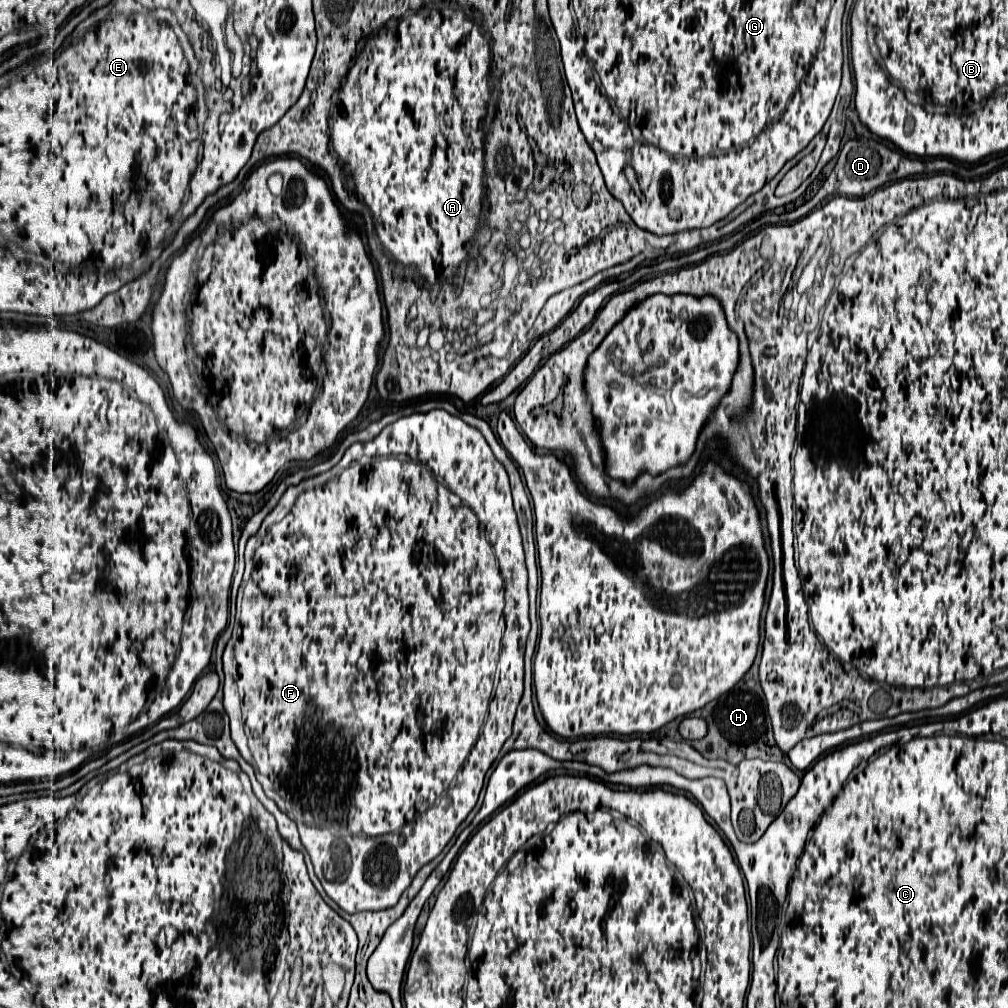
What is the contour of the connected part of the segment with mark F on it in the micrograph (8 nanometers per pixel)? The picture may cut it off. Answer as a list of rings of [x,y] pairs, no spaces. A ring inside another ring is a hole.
[[[432,409],[428,413],[414,413],[408,417],[398,419],[396,423],[388,425],[382,429],[382,433],[368,441],[368,443],[356,443],[344,453],[344,457],[336,467],[332,467],[330,471],[319,474],[312,478],[307,478],[300,485],[290,486],[282,495],[276,507],[265,517],[258,532],[250,537],[245,547],[245,570],[243,581],[237,594],[237,620],[234,626],[230,640],[228,641],[223,655],[223,672],[224,672],[224,709],[230,717],[230,729],[232,729],[232,739],[236,743],[240,754],[248,763],[256,769],[256,777],[264,787],[264,793],[298,825],[298,833],[300,833],[300,841],[306,847],[312,863],[314,863],[314,871],[316,877],[320,879],[326,895],[336,901],[346,913],[358,913],[358,911],[378,911],[378,909],[388,909],[394,907],[400,899],[400,895],[406,891],[406,887],[412,883],[414,875],[418,873],[420,867],[424,867],[426,863],[430,863],[444,847],[446,843],[452,839],[452,835],[456,833],[458,825],[468,817],[468,813],[474,809],[482,783],[484,783],[484,775],[490,769],[490,765],[494,763],[494,759],[498,757],[504,741],[510,737],[512,733],[512,719],[516,715],[516,707],[520,703],[520,695],[522,695],[522,677],[524,677],[524,654],[525,645],[530,632],[529,619],[529,595],[528,595],[528,572],[525,564],[525,554],[522,551],[522,537],[520,537],[520,529],[518,529],[518,521],[516,521],[516,513],[514,513],[513,499],[510,483],[508,483],[508,473],[504,471],[504,465],[492,455],[492,449],[488,447],[486,439],[480,435],[478,429],[470,427],[468,423],[464,423],[460,417],[450,415],[444,409]],[[498,661],[502,665],[502,673],[498,675]]]

